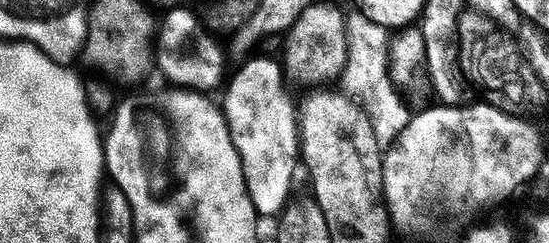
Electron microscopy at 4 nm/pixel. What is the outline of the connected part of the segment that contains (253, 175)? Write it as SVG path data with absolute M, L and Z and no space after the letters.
M268 55L249 56L244 66L227 82L222 108L230 139L240 156L246 191L261 218L275 218L288 204L292 176L300 157L298 109L284 86L286 74L279 60Z

